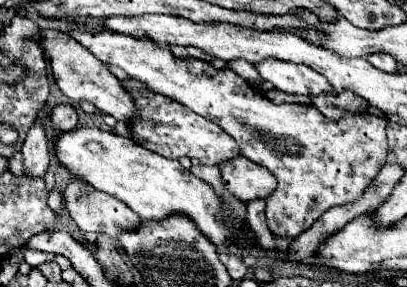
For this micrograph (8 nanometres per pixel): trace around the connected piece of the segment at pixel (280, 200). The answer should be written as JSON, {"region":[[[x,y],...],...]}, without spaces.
{"region":[[[73,29],[71,37],[85,45],[99,61],[113,63],[121,67],[129,77],[139,79],[141,83],[149,85],[153,91],[189,107],[197,115],[217,123],[225,133],[229,133],[239,149],[241,155],[253,163],[267,167],[277,177],[277,189],[267,199],[267,225],[275,237],[297,237],[307,231],[327,209],[351,203],[361,197],[365,187],[373,181],[373,175],[383,167],[387,157],[387,137],[385,127],[387,119],[375,115],[345,115],[339,121],[325,119],[317,107],[303,107],[303,105],[275,105],[261,91],[249,87],[245,79],[241,79],[235,71],[225,69],[217,71],[209,63],[199,59],[185,59],[175,61],[171,51],[165,47],[157,47],[151,39],[133,39],[121,33],[111,33],[107,29],[99,29],[93,33]]]}

